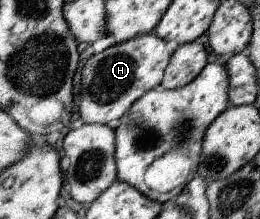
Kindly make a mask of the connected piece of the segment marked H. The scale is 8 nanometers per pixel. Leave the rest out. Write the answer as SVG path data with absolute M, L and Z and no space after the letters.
M154 32L133 38L131 41L100 46L83 69L80 89L80 114L84 123L109 125L163 81L164 69L171 62L167 42Z

